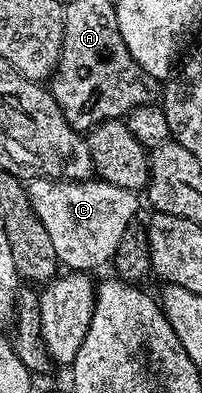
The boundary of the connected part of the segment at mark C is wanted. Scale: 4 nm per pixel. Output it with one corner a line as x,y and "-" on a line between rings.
33,179
26,184
27,196
41,221
60,264
75,273
91,273
102,263
110,264
121,233
136,222
140,196
136,192
102,181
72,183
69,179

